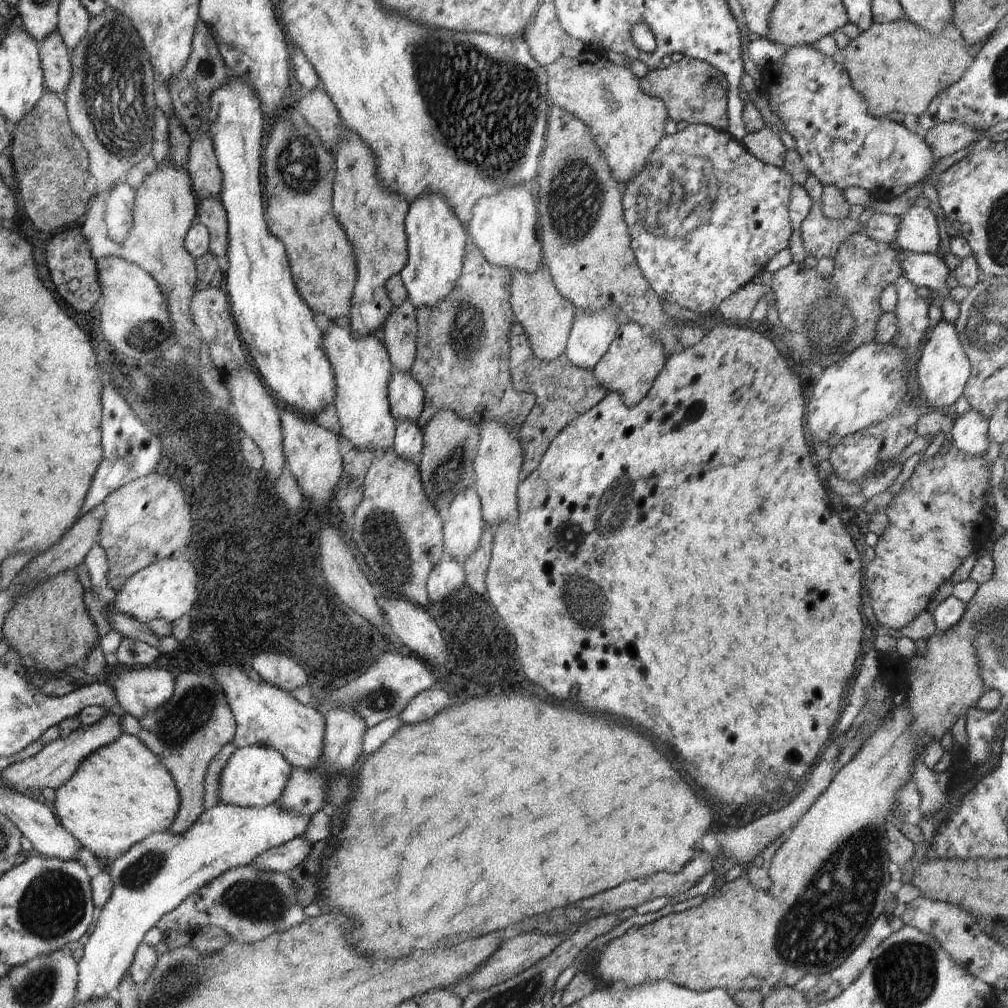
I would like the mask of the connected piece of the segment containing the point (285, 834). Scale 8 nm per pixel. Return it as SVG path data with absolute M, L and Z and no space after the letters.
M218 803L204 809L184 834L166 831L134 844L126 854L115 859L110 868L113 891L108 902L98 911L96 927L83 945L74 1004L86 1004L114 992L128 974L144 935L162 916L221 874L249 865L262 852L302 837L310 820L304 814L288 812L276 803L266 808L240 808Z

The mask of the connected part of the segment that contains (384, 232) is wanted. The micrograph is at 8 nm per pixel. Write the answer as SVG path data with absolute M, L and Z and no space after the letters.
M343 129L343 132L333 154L336 180L332 206L340 220L338 224L348 235L354 249L356 284L351 298L349 324L354 340L362 340L372 334L379 335L393 309L386 294L386 282L399 274L408 262L405 220L409 202L380 184L376 178L377 160L374 160L370 146L354 130Z

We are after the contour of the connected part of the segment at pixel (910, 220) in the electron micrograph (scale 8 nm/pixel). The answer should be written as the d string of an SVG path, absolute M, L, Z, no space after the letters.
M914 205L899 217L900 224L894 245L901 252L938 254L940 228L936 215L929 208Z

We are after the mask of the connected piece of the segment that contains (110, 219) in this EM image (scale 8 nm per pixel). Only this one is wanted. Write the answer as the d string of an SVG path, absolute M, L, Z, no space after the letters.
M124 180L118 182L109 193L106 194L106 218L108 236L121 245L128 232L132 230L132 210L134 210L134 199L136 194L130 185Z

